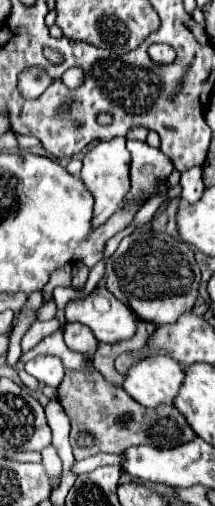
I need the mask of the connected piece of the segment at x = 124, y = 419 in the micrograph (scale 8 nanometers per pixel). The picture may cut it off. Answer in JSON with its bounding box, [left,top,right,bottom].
[58,358,196,460]

